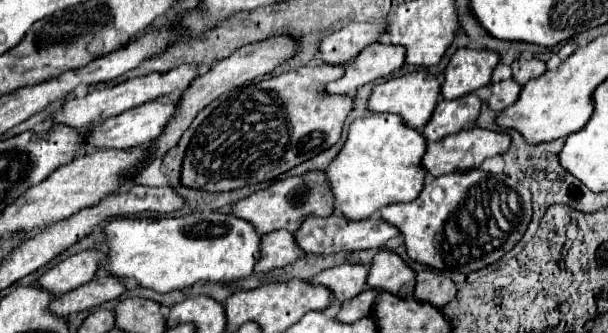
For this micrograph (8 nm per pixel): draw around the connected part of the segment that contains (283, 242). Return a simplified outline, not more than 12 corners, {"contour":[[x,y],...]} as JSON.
{"contour":[[280,229],[262,237],[258,271],[286,267],[304,255],[294,233]]}

